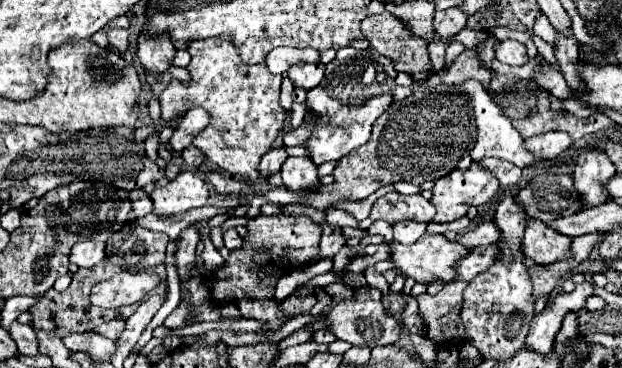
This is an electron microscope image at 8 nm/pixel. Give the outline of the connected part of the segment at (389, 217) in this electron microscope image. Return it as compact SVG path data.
M387 192L377 200L381 208L381 218L389 224L409 218L419 222L431 222L433 218L433 206L429 200L425 200L421 194L399 194L399 192Z

